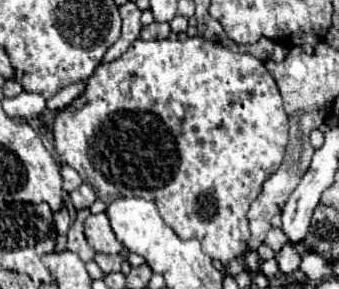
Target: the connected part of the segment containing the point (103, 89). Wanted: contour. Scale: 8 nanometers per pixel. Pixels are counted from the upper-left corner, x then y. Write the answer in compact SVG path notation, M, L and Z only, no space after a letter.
M188 37L186 41L170 41L170 39L142 41L142 39L136 39L120 59L116 59L112 63L100 63L98 69L94 71L94 75L88 77L86 93L56 115L54 141L56 141L54 145L56 145L56 151L62 159L62 163L74 167L80 173L82 181L86 185L94 187L96 197L100 201L110 205L112 201L116 201L120 197L152 199L152 201L156 201L158 211L164 217L164 221L174 229L174 233L180 239L198 239L202 245L202 251L208 257L226 263L226 261L242 255L242 251L246 251L246 241L250 239L246 209L258 197L260 185L282 163L282 157L284 157L284 151L288 145L288 115L282 107L282 97L278 93L276 81L272 79L272 75L264 67L264 61L256 59L254 55L234 53L234 51L222 47L220 43L202 41L200 37Z

